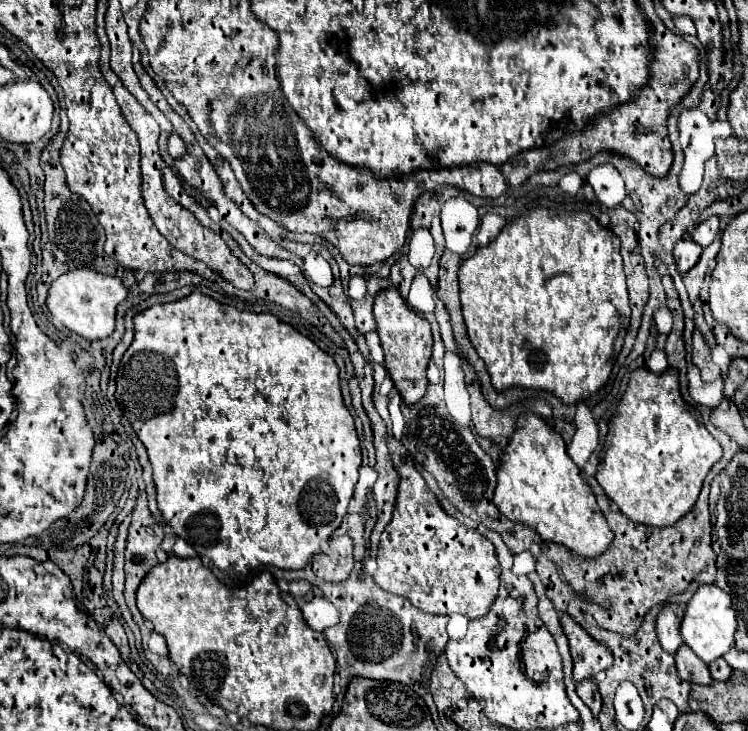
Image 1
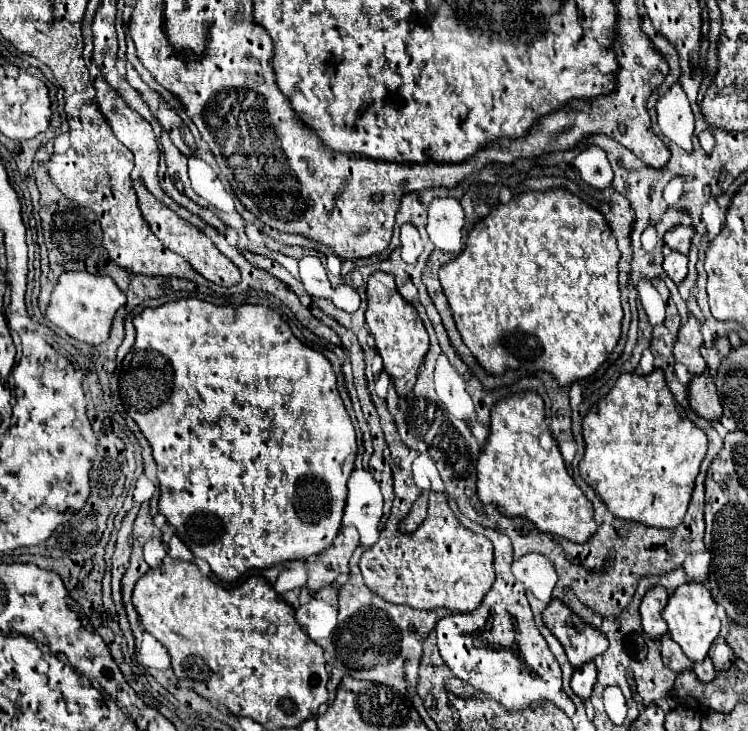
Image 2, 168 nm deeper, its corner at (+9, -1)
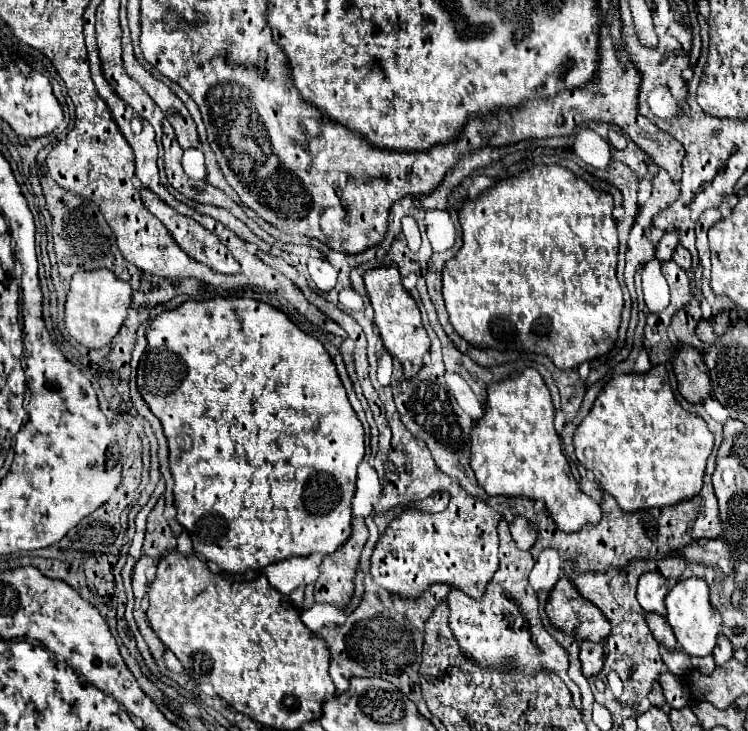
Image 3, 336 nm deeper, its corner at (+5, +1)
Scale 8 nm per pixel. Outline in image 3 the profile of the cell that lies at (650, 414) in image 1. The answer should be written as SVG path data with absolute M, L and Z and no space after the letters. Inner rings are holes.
M654 366L646 374L620 374L614 376L598 394L590 414L582 420L574 434L576 458L580 464L594 472L594 478L600 486L616 498L618 506L624 512L638 512L648 508L664 508L674 506L684 500L692 500L698 496L702 488L702 474L706 468L706 458L710 456L714 446L714 436L708 430L706 422L686 412L676 400L666 368Z

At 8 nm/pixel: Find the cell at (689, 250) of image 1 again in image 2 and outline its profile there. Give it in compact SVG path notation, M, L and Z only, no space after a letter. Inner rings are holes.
M670 252L668 256L666 256L666 260L664 260L664 270L666 270L666 274L676 282L676 284L680 284L684 278L686 278L686 264L688 264L688 258L684 256L684 254L680 254L680 252Z

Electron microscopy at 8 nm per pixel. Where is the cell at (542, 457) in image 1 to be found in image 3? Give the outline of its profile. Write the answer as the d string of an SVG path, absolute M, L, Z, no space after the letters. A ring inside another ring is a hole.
M526 368L522 374L492 382L488 386L484 416L474 424L470 464L480 488L484 488L488 496L544 500L556 526L572 534L586 524L598 524L602 508L580 490L570 474L560 436L554 430L554 417L550 392L538 370Z

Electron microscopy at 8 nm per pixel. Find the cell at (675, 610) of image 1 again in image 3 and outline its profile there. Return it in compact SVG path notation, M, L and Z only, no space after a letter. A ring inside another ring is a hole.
M646 572L642 574L642 580L638 580L638 604L644 608L644 612L654 612L660 616L666 616L664 598L668 594L666 578L658 572Z

